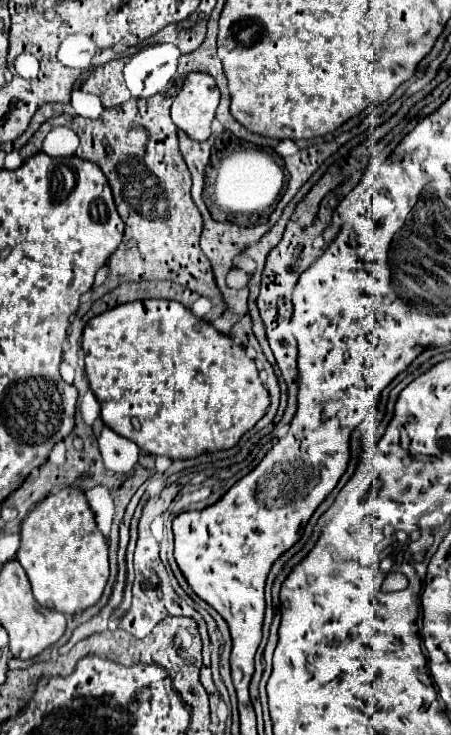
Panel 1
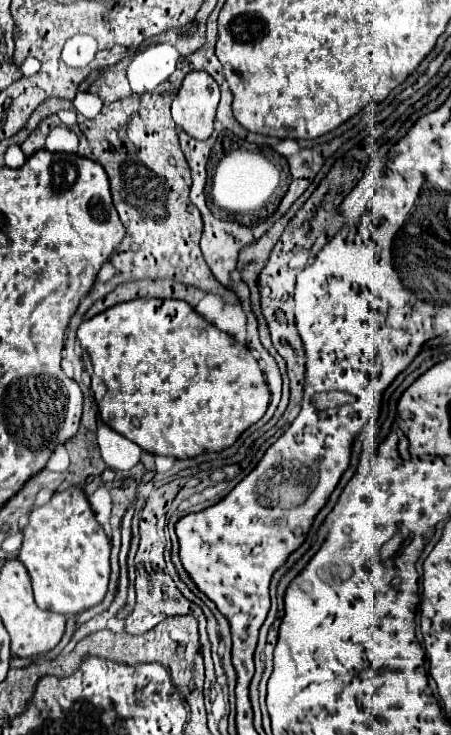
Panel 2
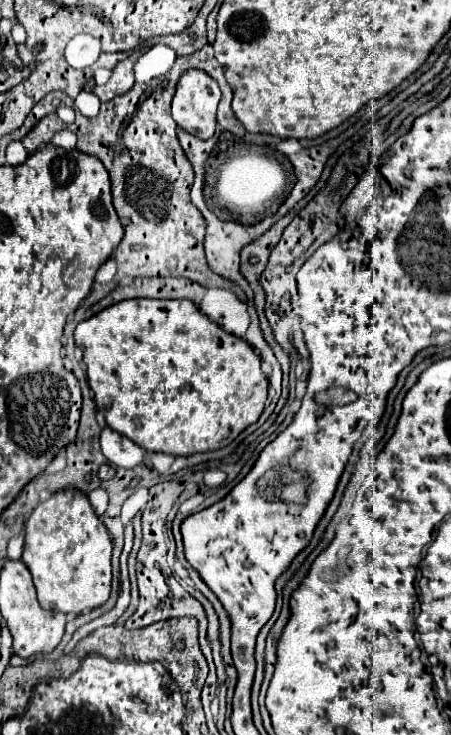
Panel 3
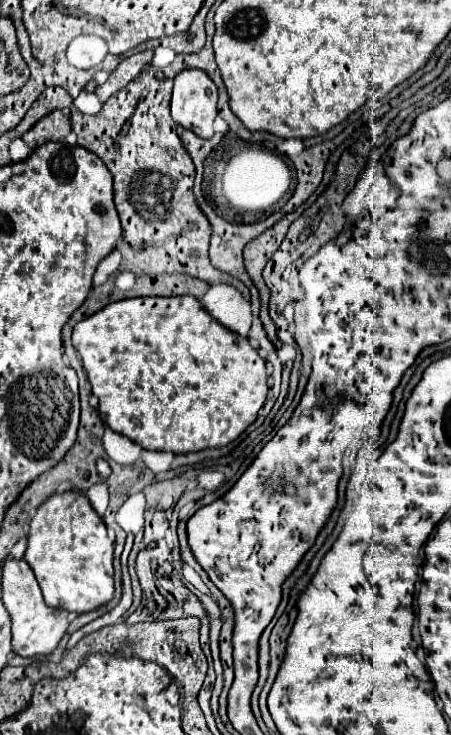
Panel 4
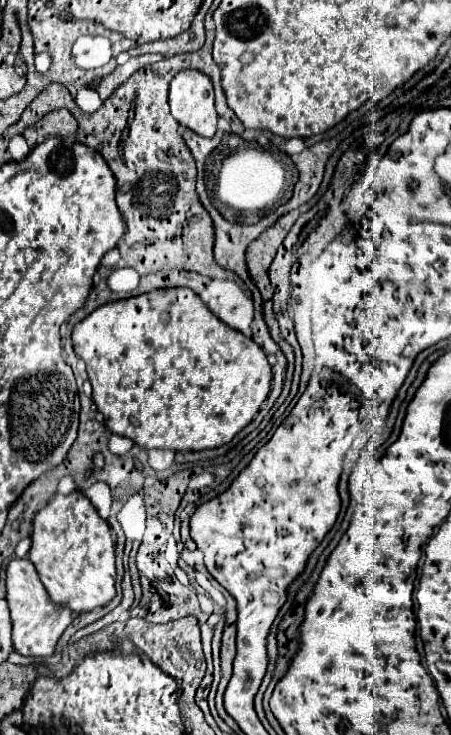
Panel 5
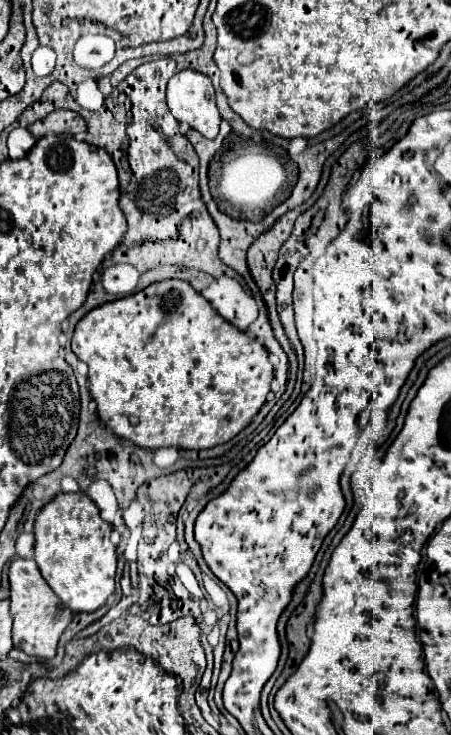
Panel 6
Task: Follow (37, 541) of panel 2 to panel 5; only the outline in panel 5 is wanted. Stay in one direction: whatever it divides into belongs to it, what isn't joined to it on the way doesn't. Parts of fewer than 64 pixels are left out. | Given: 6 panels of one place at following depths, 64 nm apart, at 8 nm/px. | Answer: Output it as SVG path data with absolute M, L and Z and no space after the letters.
M78 490L70 494L56 494L36 516L32 524L32 548L30 556L32 564L36 566L42 584L48 588L48 594L52 602L72 608L76 614L90 612L94 608L106 606L116 590L114 590L114 576L116 576L116 554L114 554L114 542L110 538L110 526L106 520L102 520L92 506L92 502Z

